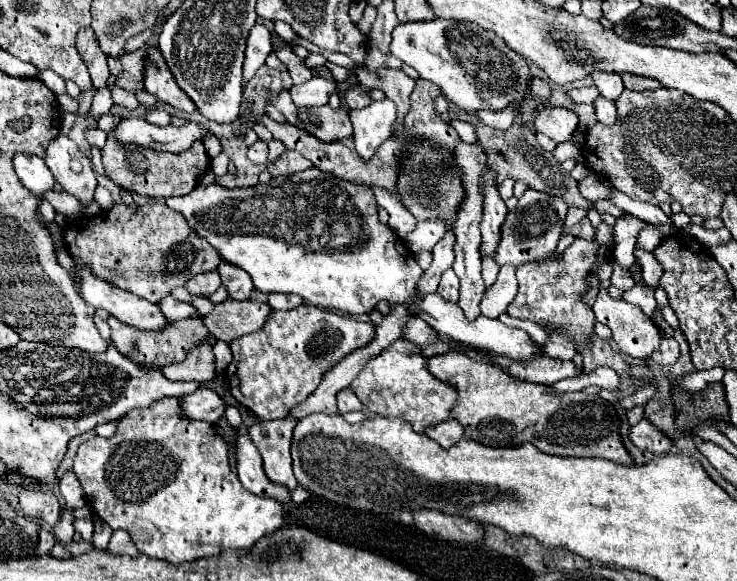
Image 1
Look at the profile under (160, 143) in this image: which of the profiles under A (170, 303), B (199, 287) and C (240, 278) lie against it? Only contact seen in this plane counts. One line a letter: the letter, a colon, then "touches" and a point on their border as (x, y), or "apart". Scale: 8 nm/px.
A: apart
B: apart
C: apart

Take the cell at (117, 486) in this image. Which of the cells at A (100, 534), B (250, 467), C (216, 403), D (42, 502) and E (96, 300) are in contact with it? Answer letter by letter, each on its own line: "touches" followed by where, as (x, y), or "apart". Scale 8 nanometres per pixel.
A: touches (104, 521)
B: touches (254, 492)
C: touches (192, 418)
D: apart
E: apart

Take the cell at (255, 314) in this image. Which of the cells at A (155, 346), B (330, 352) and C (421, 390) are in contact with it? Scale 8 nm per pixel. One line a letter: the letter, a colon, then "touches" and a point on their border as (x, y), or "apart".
A: touches (206, 326)
B: touches (252, 332)
C: apart

